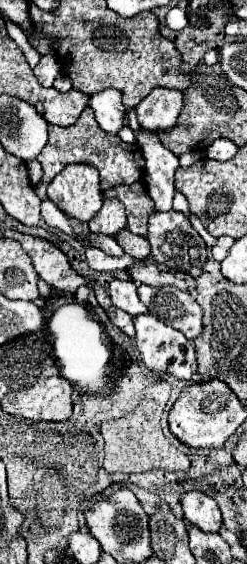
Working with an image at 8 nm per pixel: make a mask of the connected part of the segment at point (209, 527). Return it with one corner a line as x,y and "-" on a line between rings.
186,492
182,496
184,518
204,532
218,532
222,526
222,512
218,504
202,492

